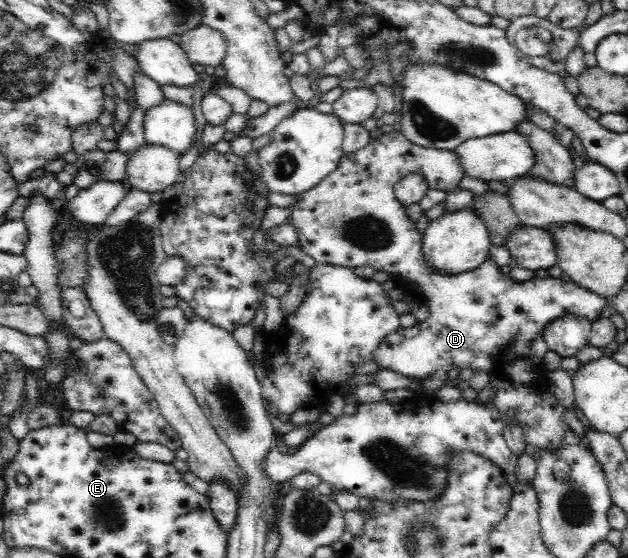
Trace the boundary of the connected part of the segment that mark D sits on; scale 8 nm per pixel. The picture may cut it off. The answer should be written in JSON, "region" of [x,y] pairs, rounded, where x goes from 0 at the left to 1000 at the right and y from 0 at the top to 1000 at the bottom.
{"region":[[[635,235],[619,237],[619,240],[608,240],[600,249],[591,249],[588,256],[581,258],[580,265],[568,269],[562,274],[549,274],[548,280],[543,280],[540,285],[538,301],[533,301],[533,306],[529,306],[518,321],[513,321],[503,333],[498,333],[494,341],[487,344],[467,349],[470,360],[465,366],[459,367],[462,380],[454,394],[454,400],[467,403],[471,419],[471,437],[479,450],[487,457],[492,457],[500,468],[502,473],[524,473],[530,477],[553,477],[561,482],[568,480],[568,477],[594,477],[594,480],[607,487],[616,487],[621,491],[632,491],[635,498],[642,498],[645,505],[651,502],[654,505],[653,513],[667,513],[674,520],[674,527],[680,530],[683,538],[683,556],[685,566],[675,575],[664,577],[656,586],[640,586],[637,584],[616,599],[604,616],[600,624],[591,631],[591,645],[597,649],[607,661],[623,661],[626,667],[634,667],[642,670],[642,674],[661,676],[662,679],[677,677],[683,670],[693,670],[693,667],[713,667],[718,659],[753,659],[753,663],[769,663],[775,667],[780,674],[779,692],[785,694],[791,701],[791,708],[783,713],[783,722],[788,726],[788,731],[796,738],[796,744],[801,751],[817,753],[825,756],[834,767],[834,783],[838,790],[854,803],[871,803],[871,806],[889,805],[893,799],[893,785],[896,785],[896,774],[903,771],[903,754],[900,754],[900,740],[896,740],[898,728],[877,706],[873,699],[869,679],[868,679],[868,658],[861,654],[860,658],[849,658],[846,651],[846,638],[842,638],[842,620],[844,609],[855,606],[858,595],[868,588],[868,581],[881,577],[884,570],[895,570],[906,563],[917,563],[919,566],[930,566],[936,570],[941,577],[954,572],[954,563],[957,563],[957,554],[963,548],[963,532],[954,530],[949,523],[935,520],[927,513],[922,513],[917,505],[896,504],[893,496],[873,500],[860,498],[846,498],[836,504],[818,504],[811,496],[809,487],[796,480],[782,462],[775,462],[772,468],[766,470],[760,480],[753,484],[736,487],[726,493],[705,493],[696,489],[689,482],[683,482],[677,475],[672,459],[672,419],[661,410],[661,401],[654,400],[651,392],[645,387],[643,369],[632,360],[629,353],[627,337],[629,333],[651,312],[669,312],[674,315],[675,326],[682,332],[683,341],[699,341],[709,344],[710,348],[726,341],[732,333],[732,326],[744,315],[734,292],[731,292],[731,278],[723,271],[715,269],[697,269],[693,265],[672,265],[664,258],[656,258],[651,251],[645,249],[645,244]]]}

